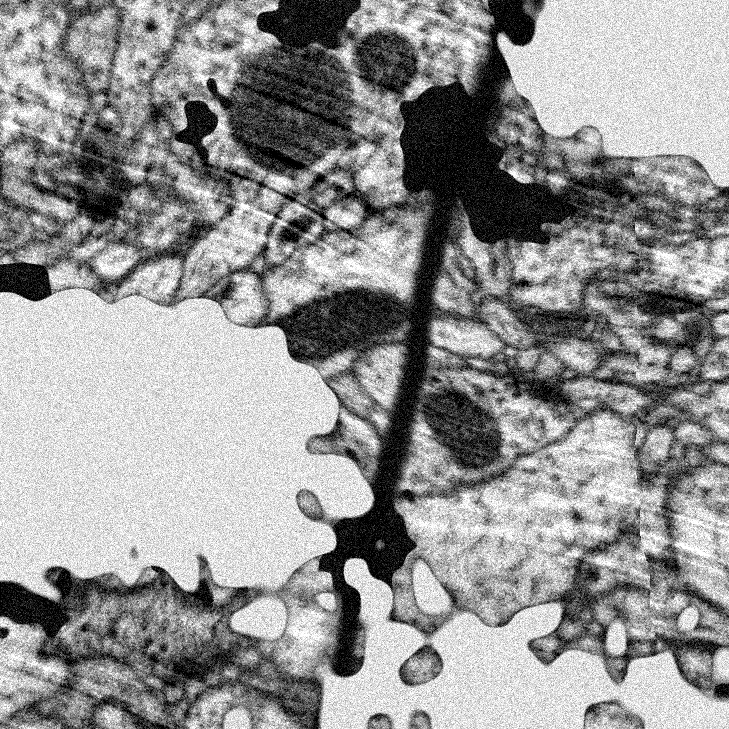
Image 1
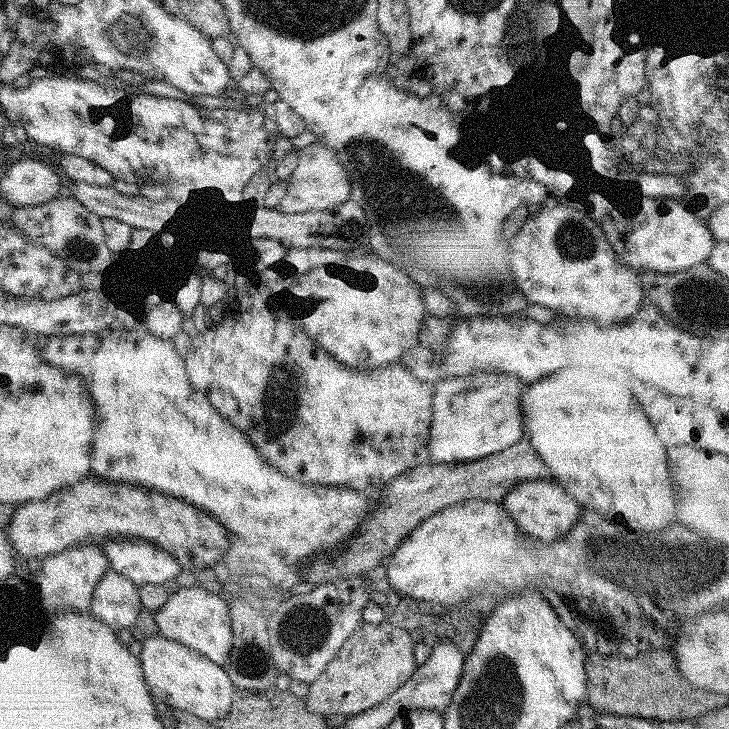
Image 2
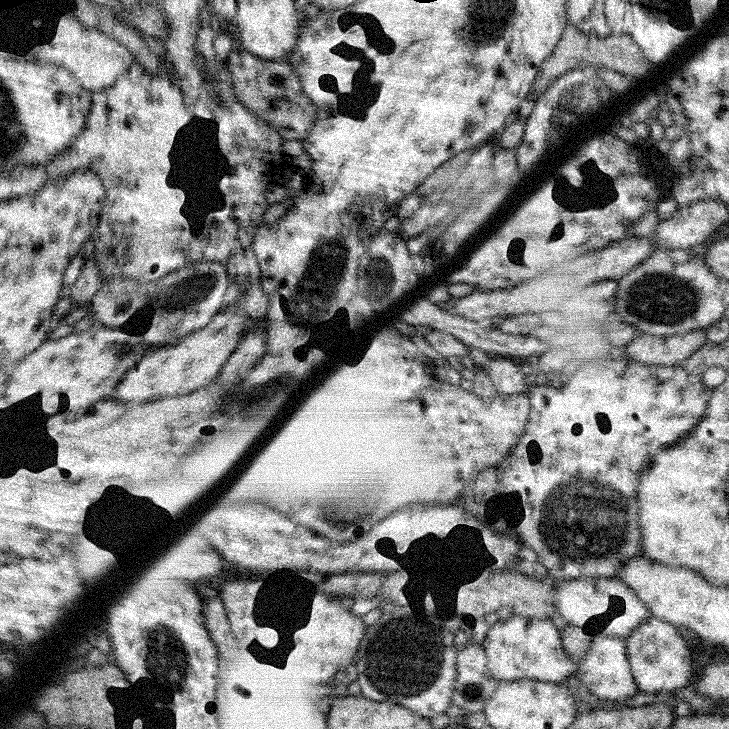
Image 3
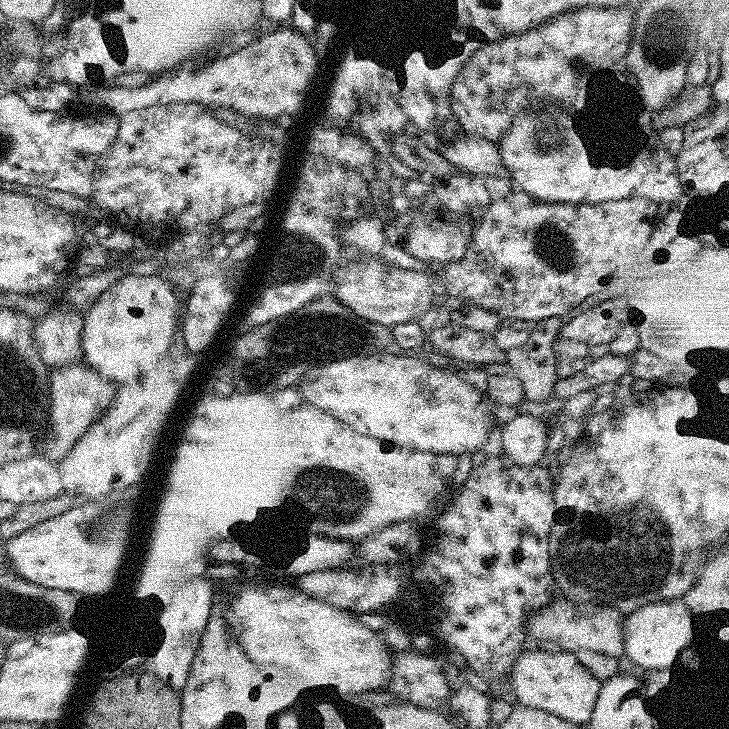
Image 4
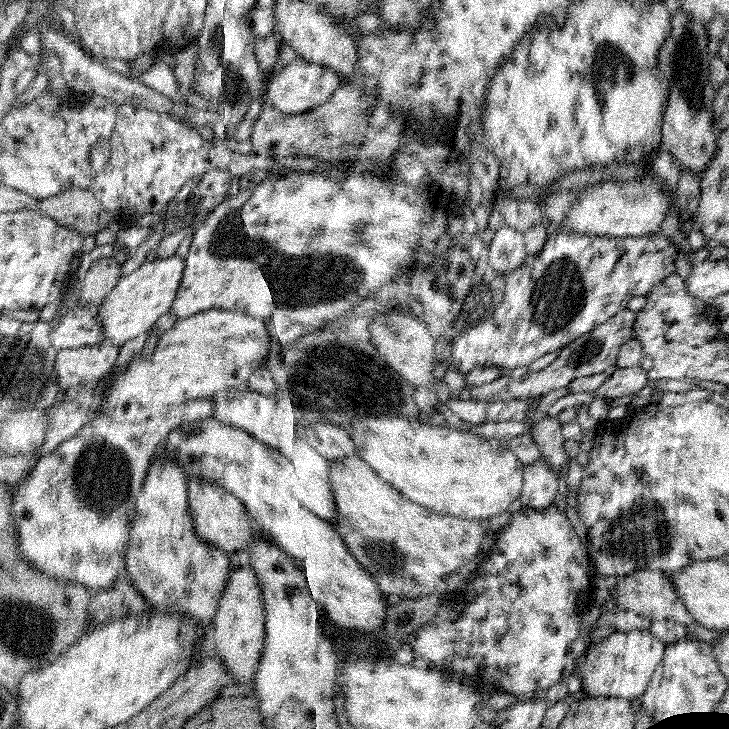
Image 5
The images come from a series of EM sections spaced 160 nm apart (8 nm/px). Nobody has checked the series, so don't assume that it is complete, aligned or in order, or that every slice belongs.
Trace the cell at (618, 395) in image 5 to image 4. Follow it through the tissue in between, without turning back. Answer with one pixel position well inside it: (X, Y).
(608, 368)

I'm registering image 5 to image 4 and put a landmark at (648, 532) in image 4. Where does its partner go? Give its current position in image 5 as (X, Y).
(647, 502)

